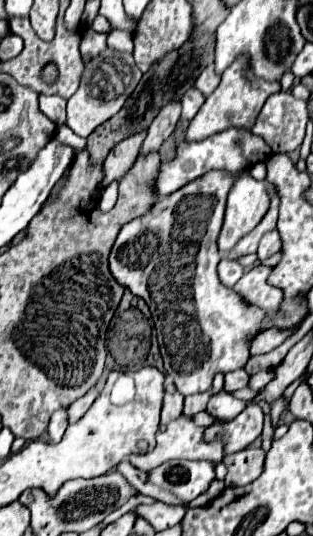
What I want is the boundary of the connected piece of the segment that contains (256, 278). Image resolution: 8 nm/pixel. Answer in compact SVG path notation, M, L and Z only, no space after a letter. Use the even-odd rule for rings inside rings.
M257 264L255 268L251 268L249 272L245 272L237 284L233 286L233 290L237 294L241 294L243 298L247 298L249 302L261 306L263 310L267 310L269 314L273 314L277 310L277 306L281 304L281 290L273 288L267 284L267 277L271 273L273 267L261 266Z

